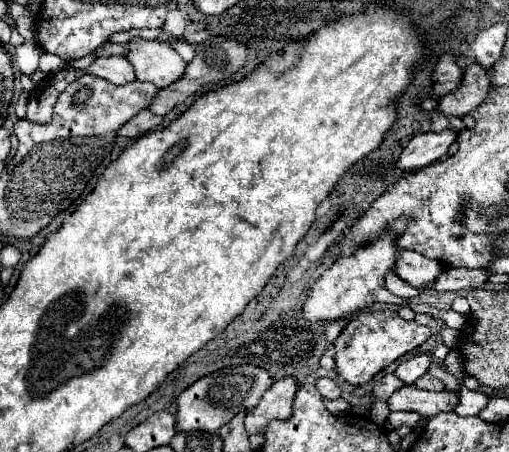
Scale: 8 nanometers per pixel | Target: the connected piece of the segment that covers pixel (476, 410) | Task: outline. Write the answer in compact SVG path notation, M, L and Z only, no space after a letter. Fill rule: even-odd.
M461 387L459 391L459 403L455 407L455 413L461 417L467 415L479 415L489 403L489 395L481 393L481 391L469 391L465 387Z

